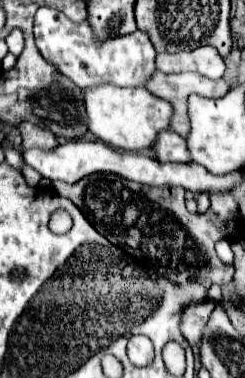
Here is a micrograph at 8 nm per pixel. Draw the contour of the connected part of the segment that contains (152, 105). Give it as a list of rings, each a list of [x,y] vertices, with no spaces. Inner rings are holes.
[[[100,85],[84,91],[84,107],[88,115],[88,129],[110,147],[124,151],[140,151],[154,145],[158,133],[170,129],[172,107],[158,99],[144,87],[122,89],[116,85]]]

